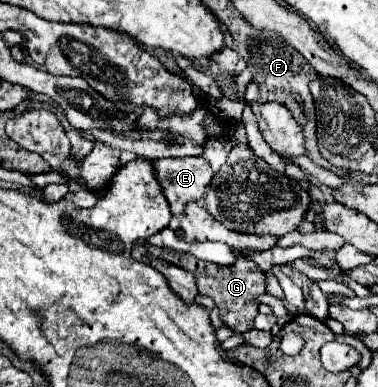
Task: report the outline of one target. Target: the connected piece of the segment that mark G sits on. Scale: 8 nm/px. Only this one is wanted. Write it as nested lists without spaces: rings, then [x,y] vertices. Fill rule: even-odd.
[[[165,248],[165,260],[195,274],[199,294],[211,296],[215,300],[215,304],[221,310],[221,318],[227,326],[231,326],[239,334],[253,328],[253,320],[255,320],[257,310],[259,310],[257,298],[265,294],[265,272],[253,260],[237,254],[237,260],[235,260],[233,266],[219,266],[219,264],[213,264],[213,262],[209,264],[209,262],[197,260],[191,254],[173,252],[173,250],[167,250],[167,248]]]

